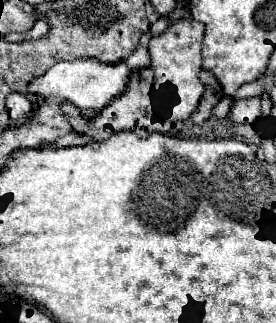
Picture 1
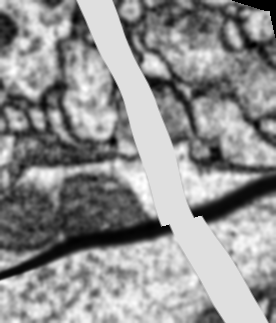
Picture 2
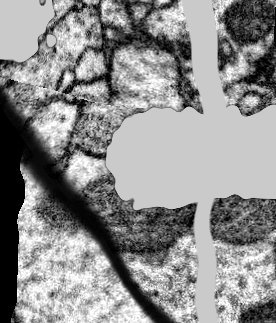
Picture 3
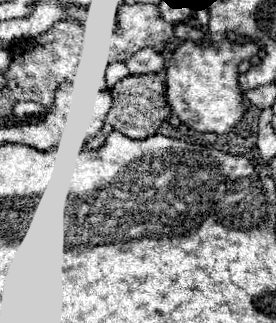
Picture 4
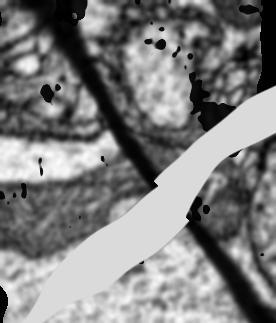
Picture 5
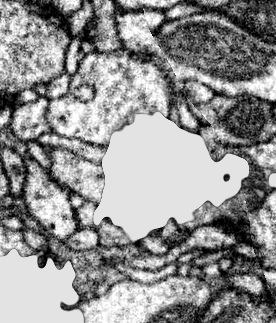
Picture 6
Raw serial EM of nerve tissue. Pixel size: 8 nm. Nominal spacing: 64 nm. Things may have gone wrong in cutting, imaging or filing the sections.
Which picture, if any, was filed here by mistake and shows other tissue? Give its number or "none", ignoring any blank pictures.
6

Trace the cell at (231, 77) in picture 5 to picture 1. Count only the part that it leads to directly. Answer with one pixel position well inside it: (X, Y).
(248, 111)

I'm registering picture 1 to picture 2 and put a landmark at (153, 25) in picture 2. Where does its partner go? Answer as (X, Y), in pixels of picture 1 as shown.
(137, 13)

